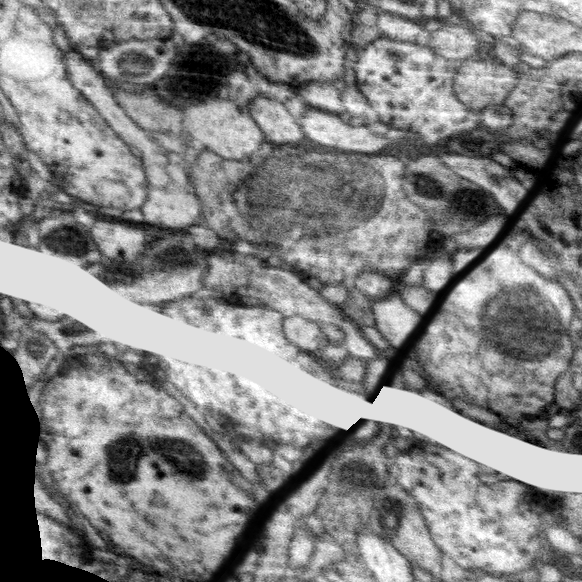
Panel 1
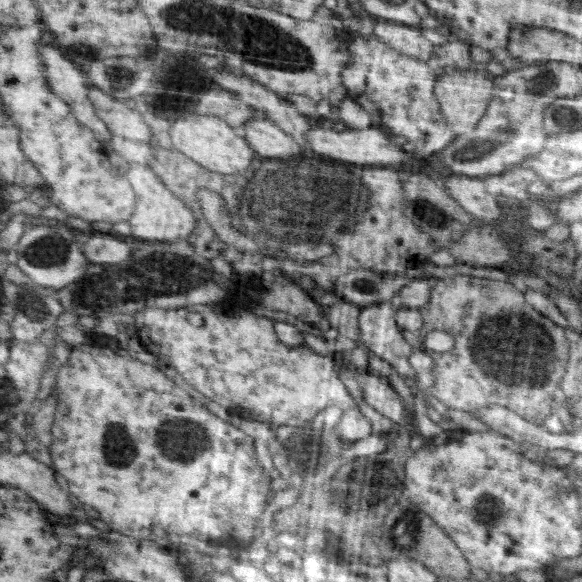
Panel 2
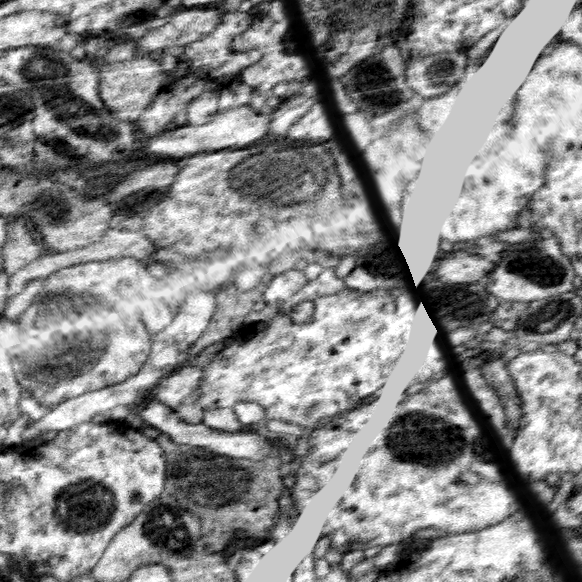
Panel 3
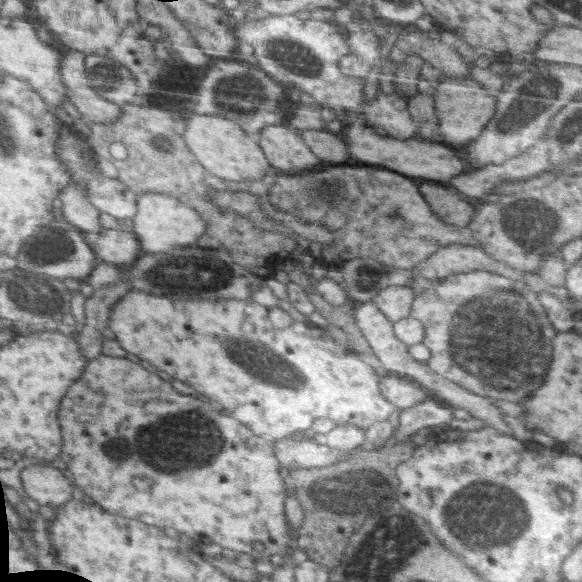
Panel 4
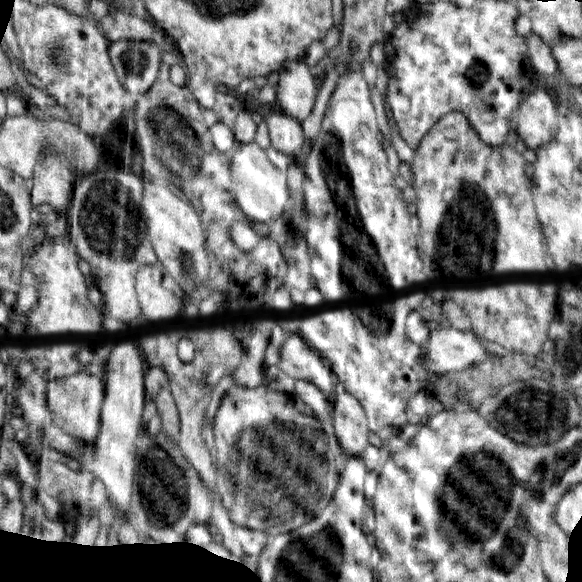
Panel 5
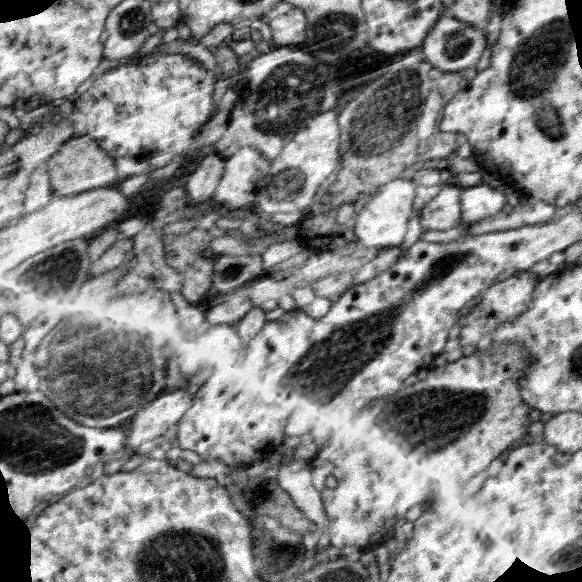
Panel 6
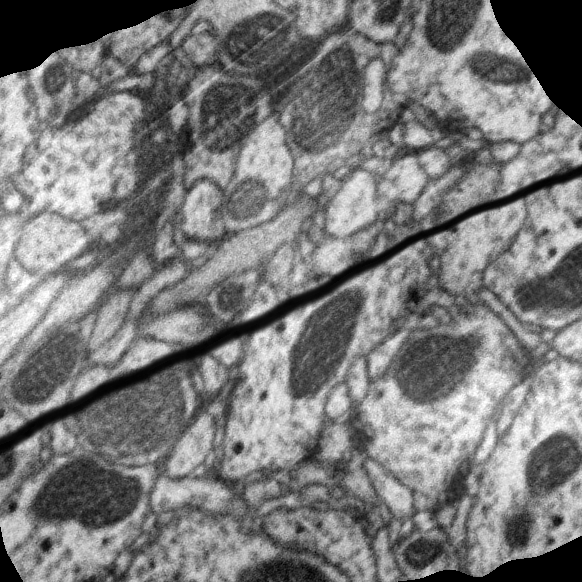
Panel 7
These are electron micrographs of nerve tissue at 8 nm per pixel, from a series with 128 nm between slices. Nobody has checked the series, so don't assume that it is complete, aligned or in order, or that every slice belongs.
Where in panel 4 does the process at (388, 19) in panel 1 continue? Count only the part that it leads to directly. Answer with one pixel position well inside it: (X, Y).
(438, 53)

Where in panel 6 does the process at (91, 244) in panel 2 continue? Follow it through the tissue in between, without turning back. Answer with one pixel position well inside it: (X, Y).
(443, 211)

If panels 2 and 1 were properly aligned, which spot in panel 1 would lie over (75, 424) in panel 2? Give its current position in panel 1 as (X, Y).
(77, 447)

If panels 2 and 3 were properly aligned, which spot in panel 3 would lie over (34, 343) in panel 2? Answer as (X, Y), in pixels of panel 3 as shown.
(546, 358)

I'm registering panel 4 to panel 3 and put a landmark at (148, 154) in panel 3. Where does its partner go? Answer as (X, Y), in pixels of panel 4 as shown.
(438, 170)

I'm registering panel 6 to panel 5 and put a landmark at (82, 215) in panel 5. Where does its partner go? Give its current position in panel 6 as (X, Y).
(285, 66)

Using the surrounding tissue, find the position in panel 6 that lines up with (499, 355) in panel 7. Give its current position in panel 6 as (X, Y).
(482, 427)

